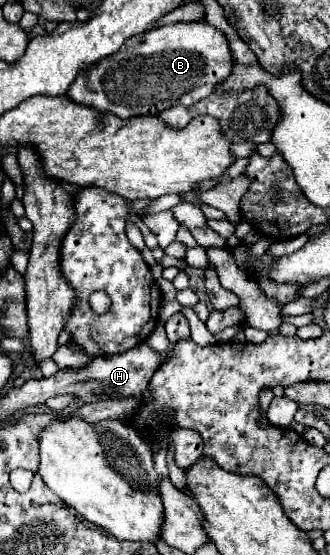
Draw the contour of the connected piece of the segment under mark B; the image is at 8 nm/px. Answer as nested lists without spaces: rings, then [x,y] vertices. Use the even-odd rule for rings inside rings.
[[[206,19],[192,23],[170,23],[128,39],[128,43],[124,43],[124,47],[120,47],[118,53],[100,59],[94,67],[88,69],[90,85],[82,85],[82,75],[80,75],[76,79],[80,85],[76,85],[74,81],[66,95],[76,103],[94,107],[98,111],[112,111],[122,119],[128,119],[132,115],[158,115],[160,111],[166,111],[172,105],[188,107],[208,97],[218,85],[222,85],[228,79],[228,75],[232,73],[232,65],[234,65],[234,55],[230,49],[230,41],[220,29],[208,25]]]

